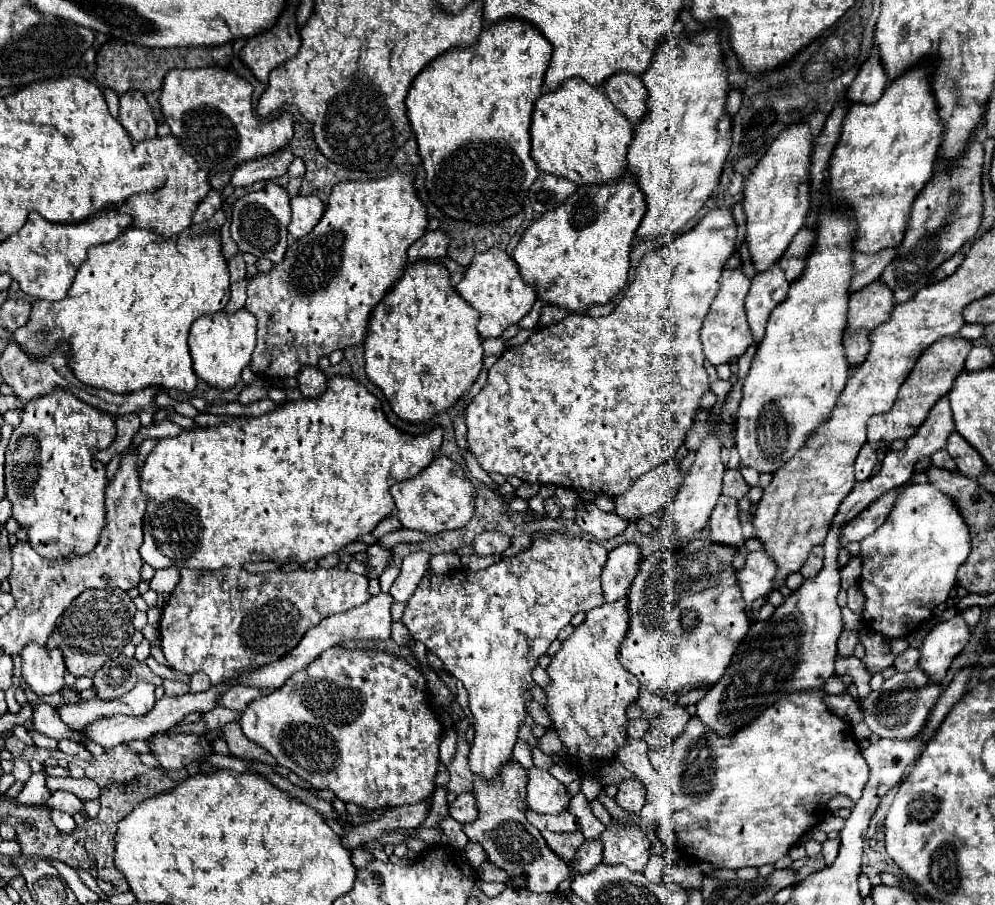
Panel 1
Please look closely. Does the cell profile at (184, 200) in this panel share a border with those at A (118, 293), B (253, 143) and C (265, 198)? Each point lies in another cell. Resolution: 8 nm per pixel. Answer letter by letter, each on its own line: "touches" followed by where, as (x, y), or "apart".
A: touches (155, 234)
B: touches (189, 154)
C: apart

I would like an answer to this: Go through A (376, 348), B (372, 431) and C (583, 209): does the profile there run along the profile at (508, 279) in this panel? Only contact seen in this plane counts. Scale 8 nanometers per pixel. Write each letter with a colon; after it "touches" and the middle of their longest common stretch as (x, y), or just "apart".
A: touches (472, 308)
B: apart
C: touches (524, 280)

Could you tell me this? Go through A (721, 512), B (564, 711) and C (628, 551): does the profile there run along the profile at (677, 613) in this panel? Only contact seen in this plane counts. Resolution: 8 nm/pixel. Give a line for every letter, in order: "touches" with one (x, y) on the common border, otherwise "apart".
A: touches (724, 544)
B: touches (620, 645)
C: touches (634, 578)

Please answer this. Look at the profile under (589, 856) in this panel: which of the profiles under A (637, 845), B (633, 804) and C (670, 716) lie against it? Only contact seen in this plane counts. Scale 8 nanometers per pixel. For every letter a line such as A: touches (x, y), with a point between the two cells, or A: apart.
A: touches (602, 850)
B: apart
C: apart

